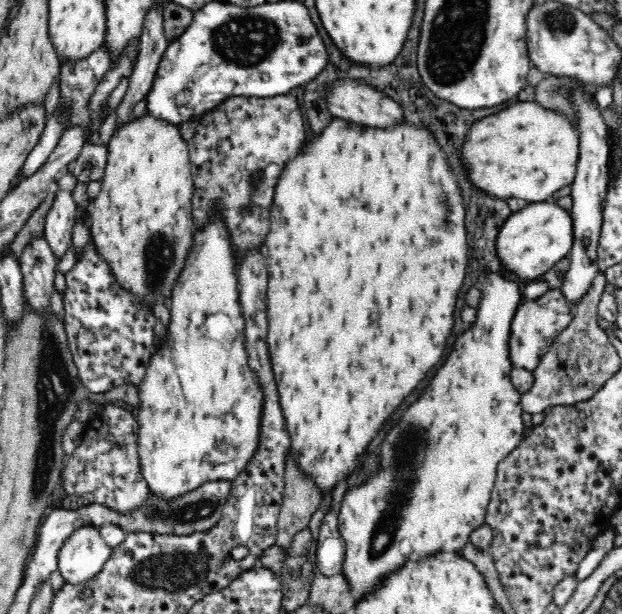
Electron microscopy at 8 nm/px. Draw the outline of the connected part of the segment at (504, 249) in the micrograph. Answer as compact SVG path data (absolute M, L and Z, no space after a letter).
M555 201L530 202L523 209L512 212L511 216L500 227L496 239L496 250L501 267L508 275L515 277L522 283L528 283L535 279L542 278L542 275L555 267L556 263L567 257L574 243L574 224L570 212L560 207Z

